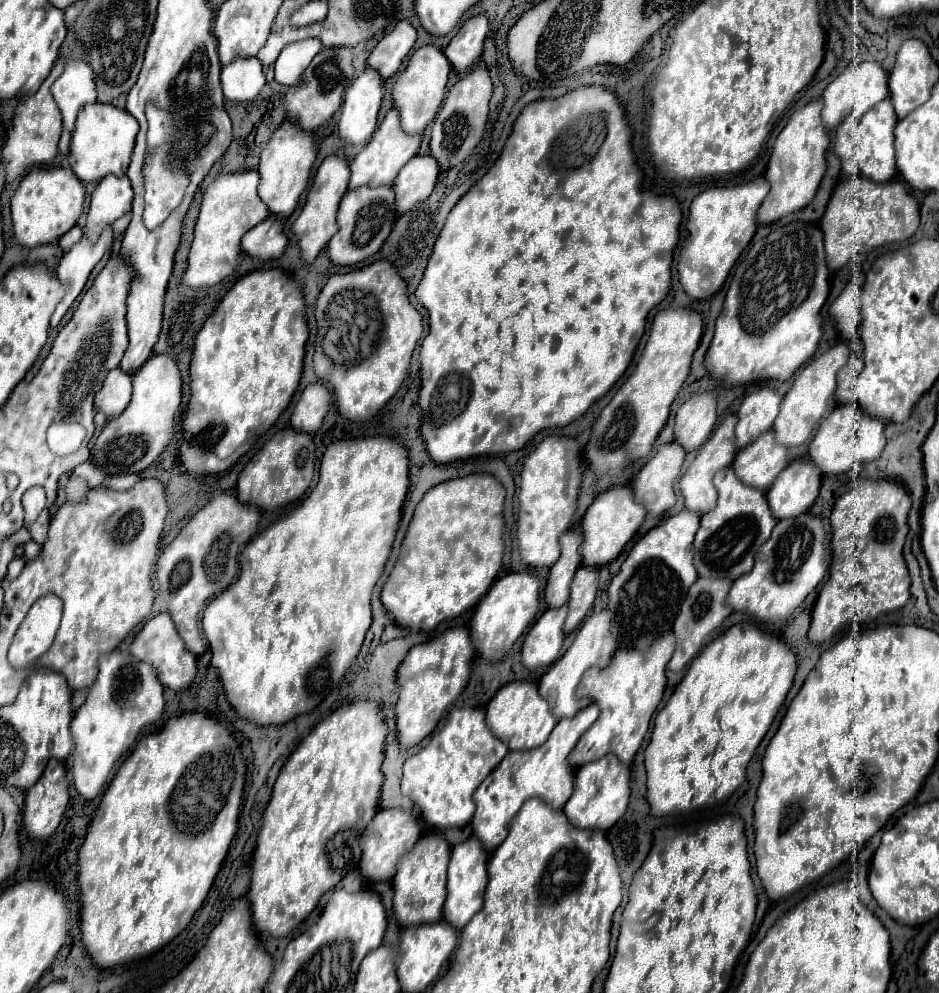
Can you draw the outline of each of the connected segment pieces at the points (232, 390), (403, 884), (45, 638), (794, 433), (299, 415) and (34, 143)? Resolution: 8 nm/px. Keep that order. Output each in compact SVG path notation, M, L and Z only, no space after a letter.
M281 268L253 270L233 284L215 312L205 320L195 338L191 358L191 400L183 420L183 440L179 444L179 464L191 474L223 474L257 440L257 430L269 430L289 406L303 372L305 342L309 330L305 322L305 300L297 280Z
M425 834L419 838L415 848L403 854L399 860L399 870L393 878L393 912L395 920L407 928L423 922L441 920L441 910L445 902L445 882L447 882L447 864L449 864L451 846L441 834Z
M45 594L31 606L9 648L9 660L15 668L35 664L35 660L49 650L59 630L61 610L63 602L57 598L57 594Z
M841 342L841 344L835 344L833 348L829 348L825 354L821 354L819 358L815 358L801 370L801 374L795 378L791 390L785 394L779 416L775 418L773 432L775 432L775 440L779 444L783 444L787 448L795 448L795 446L801 446L813 434L813 428L825 414L827 400L835 392L837 370L847 362L847 358L849 358L849 346L845 342Z
M321 382L309 384L301 392L301 398L293 408L291 426L299 432L315 434L323 424L323 418L329 410L329 404L331 404L329 388L325 388Z
M57 60L51 74L39 86L39 90L33 96L27 96L19 102L15 116L13 116L13 134L9 134L5 148L1 152L5 182L13 182L17 176L23 174L25 168L35 166L35 164L47 164L59 154L57 144L59 144L59 138L63 132L63 120L61 120L61 110L59 110L57 102L49 96L49 88L55 82L55 78L59 78L61 72L63 72L63 62Z

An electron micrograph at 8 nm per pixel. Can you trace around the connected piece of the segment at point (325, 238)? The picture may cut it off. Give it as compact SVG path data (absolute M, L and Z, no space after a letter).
M327 156L315 174L313 186L307 194L307 202L305 202L299 218L295 220L295 224L291 228L299 238L301 260L305 264L311 264L317 258L317 254L329 244L333 234L337 232L335 214L337 214L337 208L339 208L343 194L347 192L347 184L349 184L349 162L345 158L339 158L339 156Z

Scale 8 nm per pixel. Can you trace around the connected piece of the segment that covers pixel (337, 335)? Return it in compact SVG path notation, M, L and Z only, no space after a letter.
M377 260L355 272L335 274L329 278L329 282L323 286L317 298L315 318L317 318L317 340L313 356L315 374L333 388L337 410L343 418L351 422L363 422L373 418L401 388L409 370L411 354L423 332L421 314L411 306L407 298L405 280L397 274L395 266L389 260Z

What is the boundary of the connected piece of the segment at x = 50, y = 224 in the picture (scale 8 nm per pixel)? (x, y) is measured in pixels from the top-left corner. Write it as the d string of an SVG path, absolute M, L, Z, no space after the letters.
M33 168L19 184L11 198L11 216L15 220L15 238L21 246L35 248L57 242L69 232L83 212L85 186L75 178L71 168Z

